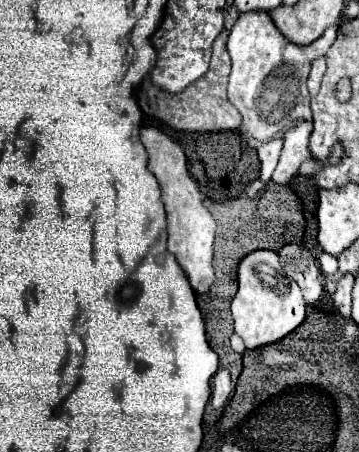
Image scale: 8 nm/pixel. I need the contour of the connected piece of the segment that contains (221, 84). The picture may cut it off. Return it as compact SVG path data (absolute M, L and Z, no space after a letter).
M222 32L214 40L210 70L198 82L188 86L188 90L180 94L168 94L164 90L158 90L146 76L136 94L136 100L142 112L162 120L166 126L174 130L184 130L184 132L220 132L220 130L238 128L242 120L240 112L230 104L226 96L226 84L228 84L228 74L230 74L230 56L226 52L226 38L228 38L228 32Z

